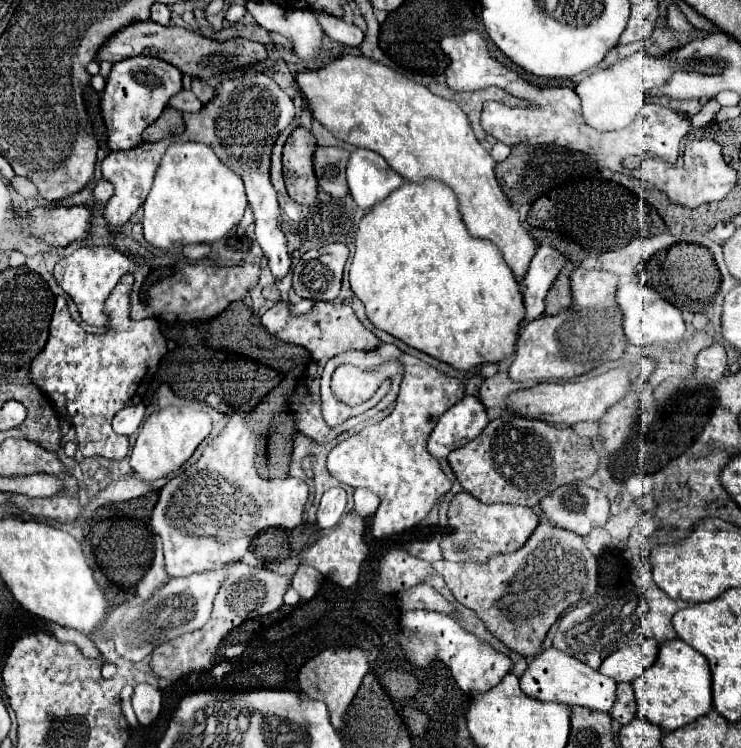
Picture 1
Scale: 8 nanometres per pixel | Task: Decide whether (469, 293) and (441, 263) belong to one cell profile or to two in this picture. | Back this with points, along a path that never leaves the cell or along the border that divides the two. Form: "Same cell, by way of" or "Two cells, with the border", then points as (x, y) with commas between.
Same cell, by way of (455, 278)

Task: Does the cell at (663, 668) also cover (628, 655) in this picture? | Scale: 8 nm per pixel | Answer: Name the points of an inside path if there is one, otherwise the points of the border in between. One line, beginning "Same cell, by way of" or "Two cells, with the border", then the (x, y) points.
Two cells, with the border (632, 683), (655, 663), (659, 655), (660, 643)

